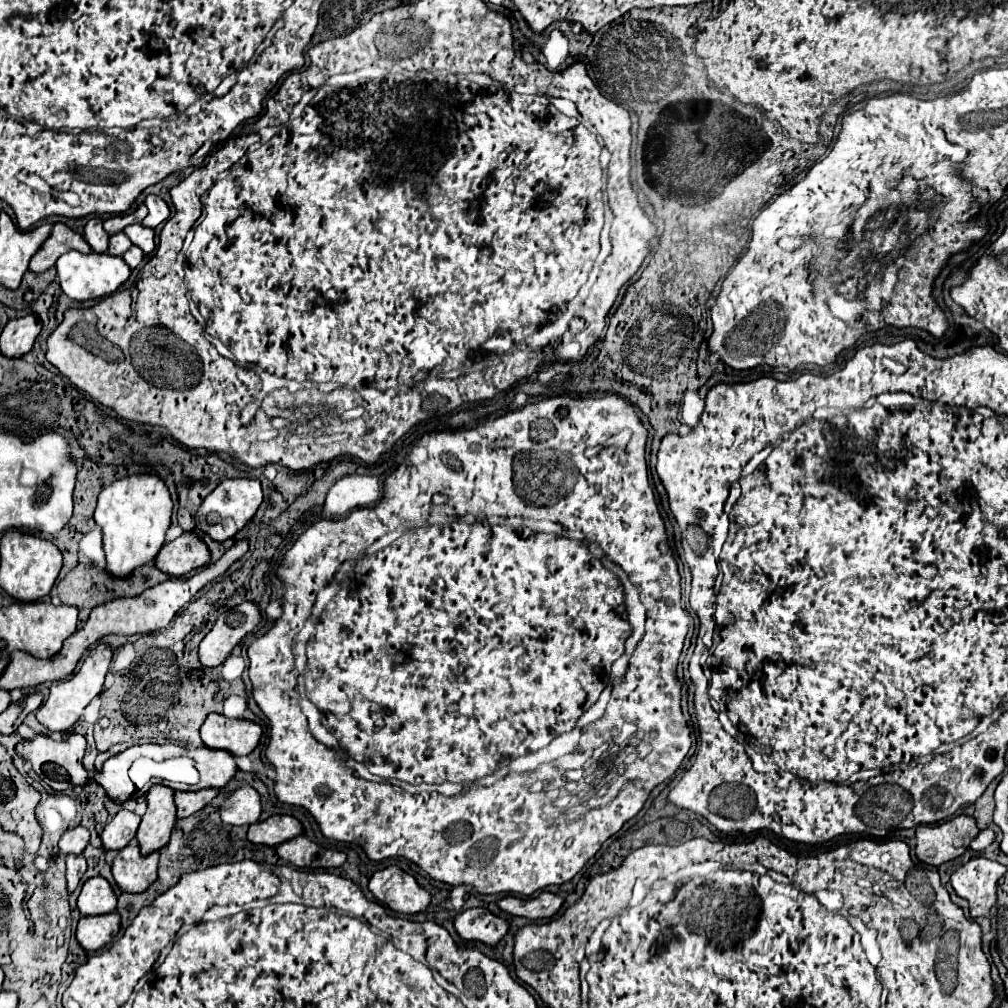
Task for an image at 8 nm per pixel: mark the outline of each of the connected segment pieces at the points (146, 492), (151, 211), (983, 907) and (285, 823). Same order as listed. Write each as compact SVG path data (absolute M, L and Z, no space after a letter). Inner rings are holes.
M130 475L106 487L100 493L98 507L94 511L94 521L104 533L106 571L122 579L132 575L134 569L150 563L164 545L164 535L170 527L170 515L172 499L168 487L156 475Z
M148 195L144 203L146 203L146 207L148 207L148 215L146 215L146 219L142 221L142 225L156 229L162 221L168 219L170 209L168 209L168 205L166 205L166 201L164 201L162 197L158 197L158 195Z
M974 857L952 873L950 883L956 893L970 903L970 917L990 915L998 905L998 879L1006 873L1006 867L986 857Z
M272 815L266 821L258 821L248 827L248 839L252 843L270 847L276 847L302 833L304 833L302 823L292 815Z

